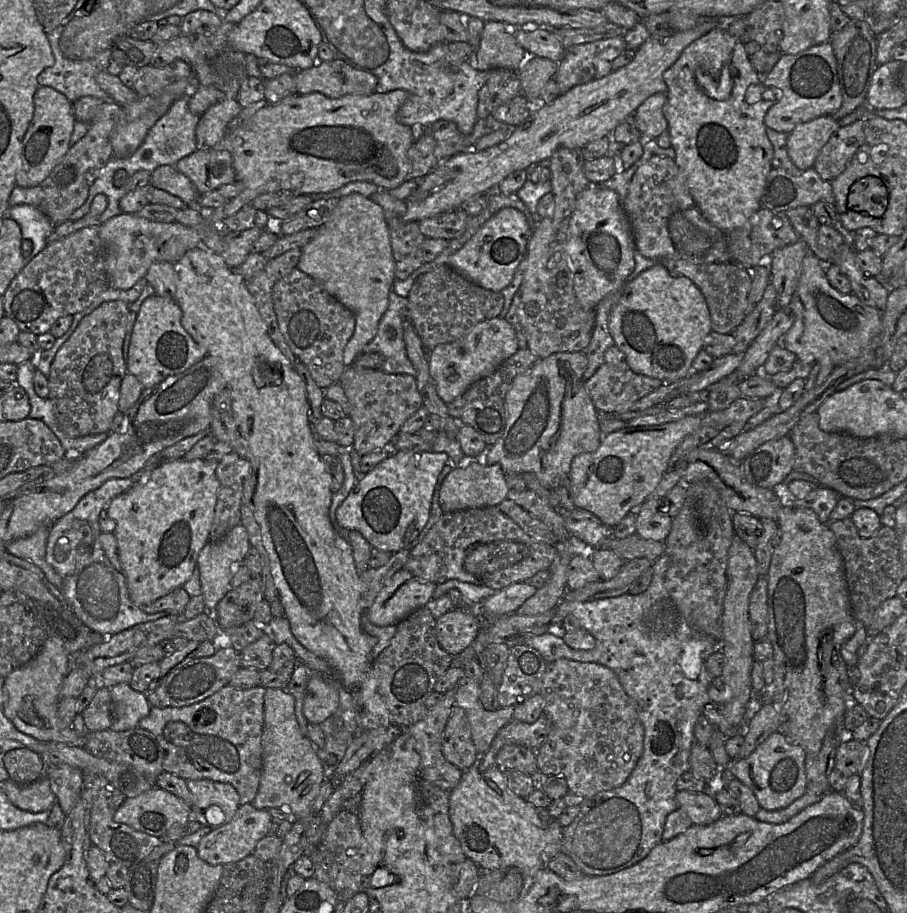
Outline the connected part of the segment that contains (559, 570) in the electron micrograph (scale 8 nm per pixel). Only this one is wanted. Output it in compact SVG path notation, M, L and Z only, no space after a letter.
M570 540L558 542L557 555L549 568L548 581L516 611L518 615L539 615L555 609L567 592L567 567L574 556Z

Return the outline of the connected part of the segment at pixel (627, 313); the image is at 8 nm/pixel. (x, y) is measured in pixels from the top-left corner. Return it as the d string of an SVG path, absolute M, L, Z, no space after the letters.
M660 263L644 270L627 283L622 295L610 310L609 332L614 345L624 354L624 361L637 373L671 384L685 378L691 372L691 365L704 340L711 330L711 319L704 296L687 277L672 275Z

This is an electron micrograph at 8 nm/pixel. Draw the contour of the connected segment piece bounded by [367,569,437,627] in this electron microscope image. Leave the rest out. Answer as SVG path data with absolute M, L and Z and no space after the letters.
M401 569L386 582L368 609L367 617L379 627L397 625L414 610L425 607L436 587Z

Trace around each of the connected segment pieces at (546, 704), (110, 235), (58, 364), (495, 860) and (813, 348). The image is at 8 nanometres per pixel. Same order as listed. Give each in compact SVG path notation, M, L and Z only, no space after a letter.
M557 659L547 664L539 695L543 700L543 715L550 720L551 731L536 751L536 780L549 776L563 777L568 790L584 799L624 784L642 754L644 729L633 701L614 672L596 663Z
M121 213L99 226L99 237L105 246L105 270L108 287L127 290L145 276L154 262L171 264L179 261L190 249L202 247L198 232L175 221L154 222L135 214Z
M124 301L103 302L82 318L53 359L48 376L49 399L60 429L69 437L112 431L113 419L119 412L121 381L127 373L123 343L129 312Z
M475 764L463 771L459 784L452 790L449 797L449 817L453 833L467 858L481 869L518 868L525 876L525 883L538 869L546 868L547 863L561 851L563 827L557 820L549 823L542 822L533 805L508 790L504 773L497 766L482 771Z
M810 252L802 260L801 274L792 294L789 310L793 315L794 323L781 337L780 346L793 352L796 359L804 363L814 364L820 360L830 360L836 367L857 359L882 329L882 311L865 305L853 293L843 294L832 287L826 278L824 264Z

